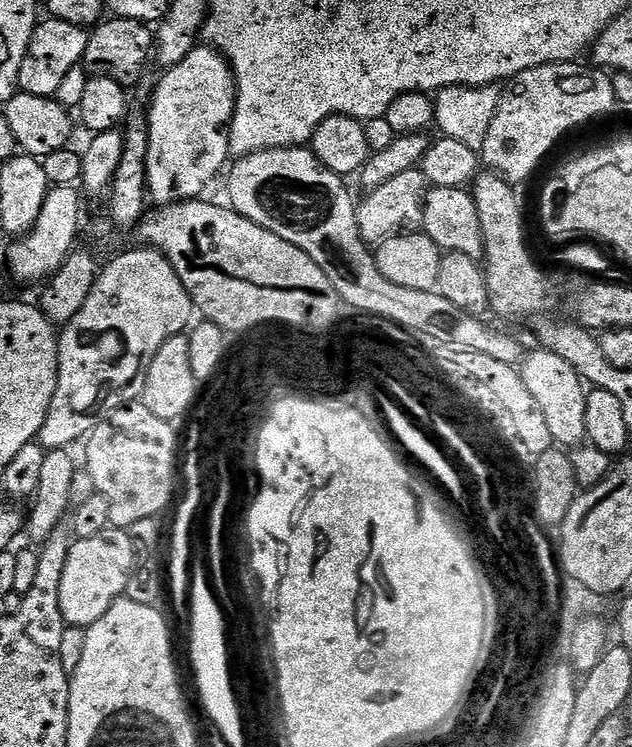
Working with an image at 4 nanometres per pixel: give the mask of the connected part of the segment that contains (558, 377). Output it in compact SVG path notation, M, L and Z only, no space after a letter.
M547 350L532 352L523 357L518 371L522 382L526 382L526 390L530 390L530 398L538 402L538 410L542 410L542 418L546 418L546 427L552 435L553 445L564 450L572 450L583 445L586 440L586 402L588 392L585 381L566 362L564 358Z

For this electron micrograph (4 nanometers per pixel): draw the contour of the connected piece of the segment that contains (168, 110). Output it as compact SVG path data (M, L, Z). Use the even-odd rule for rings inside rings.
M197 46L178 66L167 69L161 76L164 77L156 80L156 91L148 106L148 196L156 206L181 204L183 200L194 200L207 193L204 191L211 186L212 179L220 171L223 173L229 163L228 129L236 109L236 75L228 59L211 46Z

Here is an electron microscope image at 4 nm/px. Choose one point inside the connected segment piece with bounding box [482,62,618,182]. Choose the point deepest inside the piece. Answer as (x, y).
(558, 97)

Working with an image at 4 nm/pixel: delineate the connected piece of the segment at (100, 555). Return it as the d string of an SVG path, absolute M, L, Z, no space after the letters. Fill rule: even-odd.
M109 526L107 530L94 535L93 538L73 541L70 554L66 558L62 583L59 586L59 606L62 607L63 618L69 627L87 628L92 625L98 618L102 618L113 602L127 591L136 561L136 545L134 546L130 536L131 533L125 529Z

